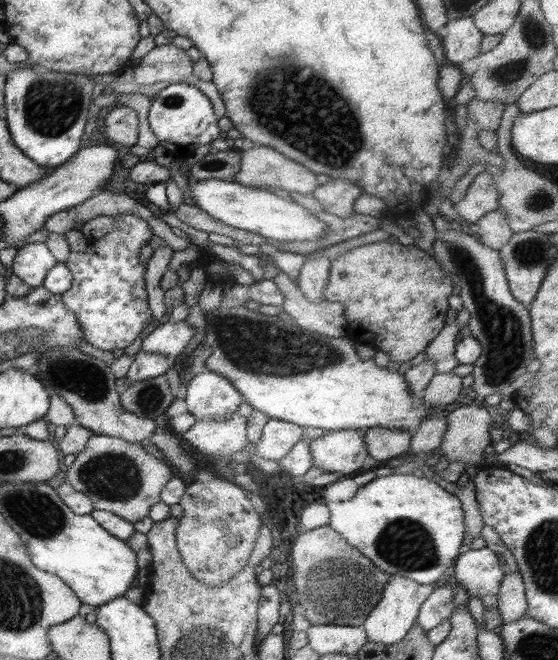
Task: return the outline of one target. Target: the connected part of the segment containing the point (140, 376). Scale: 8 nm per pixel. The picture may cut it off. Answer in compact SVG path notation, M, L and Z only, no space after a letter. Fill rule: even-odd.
M139 350L134 354L133 361L129 365L129 370L125 376L126 384L130 386L133 382L163 375L170 365L171 359L165 355Z

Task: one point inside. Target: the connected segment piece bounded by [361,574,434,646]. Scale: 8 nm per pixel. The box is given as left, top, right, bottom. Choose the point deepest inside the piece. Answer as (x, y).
(389, 620)

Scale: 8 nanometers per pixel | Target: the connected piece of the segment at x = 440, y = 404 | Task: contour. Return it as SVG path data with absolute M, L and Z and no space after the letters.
M452 372L435 374L422 391L424 395L422 402L439 410L455 402L461 388L460 376L452 374Z

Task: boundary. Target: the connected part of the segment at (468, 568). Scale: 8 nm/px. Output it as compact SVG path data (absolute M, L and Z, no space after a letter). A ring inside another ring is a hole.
M487 547L469 549L454 560L454 578L464 587L468 596L479 597L484 609L497 608L497 594L503 569L499 555Z

